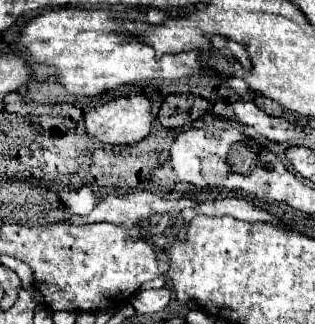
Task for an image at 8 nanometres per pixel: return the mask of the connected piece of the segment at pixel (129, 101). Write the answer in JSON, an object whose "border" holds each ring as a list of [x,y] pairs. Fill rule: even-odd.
{"border":[[[142,94],[110,100],[86,114],[86,132],[112,146],[144,140],[150,124],[150,100]]]}

